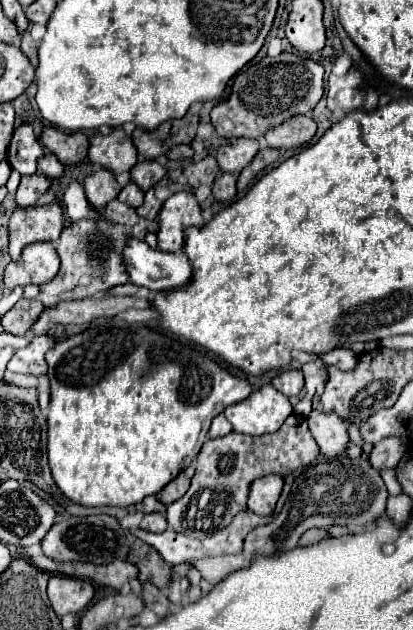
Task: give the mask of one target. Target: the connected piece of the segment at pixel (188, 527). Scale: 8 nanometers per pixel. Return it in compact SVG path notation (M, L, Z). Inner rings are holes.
M291 414L273 434L245 436L239 432L229 432L227 436L207 440L197 454L197 468L189 490L185 496L167 506L167 522L175 532L185 536L211 536L217 528L225 528L225 524L229 524L241 508L247 508L249 484L255 478L265 474L287 476L289 472L311 464L317 454L319 446L307 428L307 418L301 414Z

